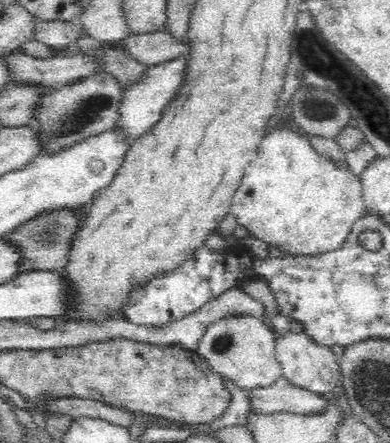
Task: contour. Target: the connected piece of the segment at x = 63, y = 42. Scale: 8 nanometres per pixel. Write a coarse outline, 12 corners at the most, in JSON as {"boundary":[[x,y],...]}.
{"boundary":[[34,19],[34,40],[65,49],[83,35],[81,25]]}

